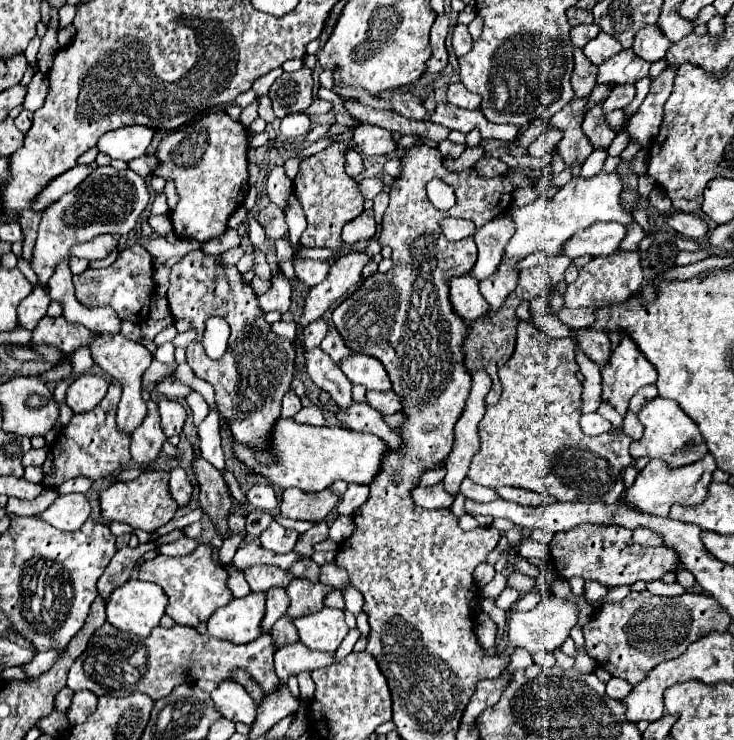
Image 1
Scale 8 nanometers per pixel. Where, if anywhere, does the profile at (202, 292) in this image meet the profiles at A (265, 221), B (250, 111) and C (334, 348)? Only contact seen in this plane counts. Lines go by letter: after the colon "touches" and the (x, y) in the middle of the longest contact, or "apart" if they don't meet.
A: apart
B: apart
C: apart

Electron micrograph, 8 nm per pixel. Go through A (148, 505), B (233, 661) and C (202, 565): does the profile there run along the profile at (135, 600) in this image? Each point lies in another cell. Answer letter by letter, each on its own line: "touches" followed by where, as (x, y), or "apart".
A: apart
B: touches (130, 631)
C: touches (161, 589)

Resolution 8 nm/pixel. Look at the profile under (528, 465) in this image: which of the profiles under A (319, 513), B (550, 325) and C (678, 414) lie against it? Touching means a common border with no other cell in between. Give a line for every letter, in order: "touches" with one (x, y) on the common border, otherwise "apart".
A: apart
B: touches (548, 335)
C: touches (629, 451)

